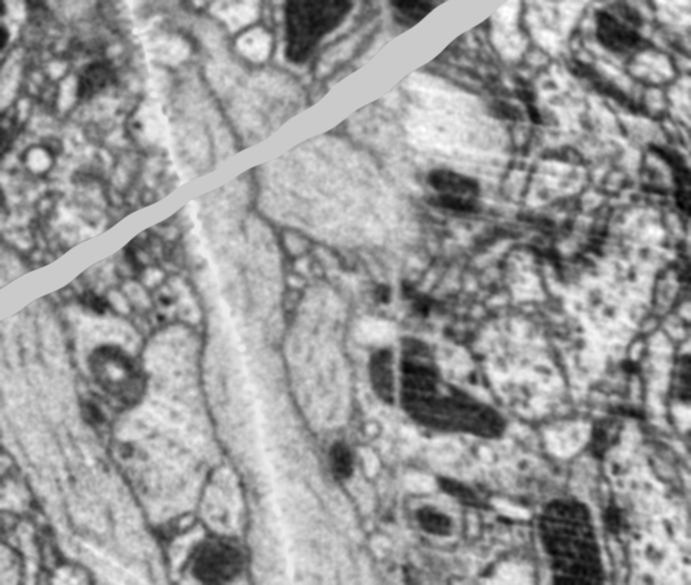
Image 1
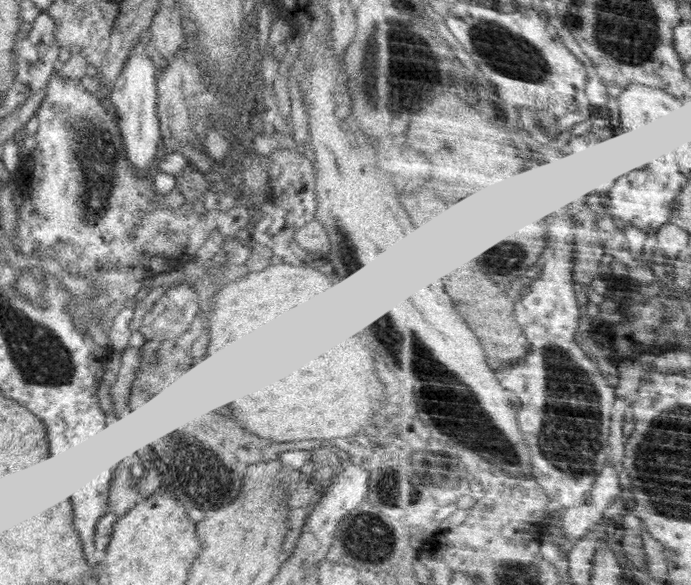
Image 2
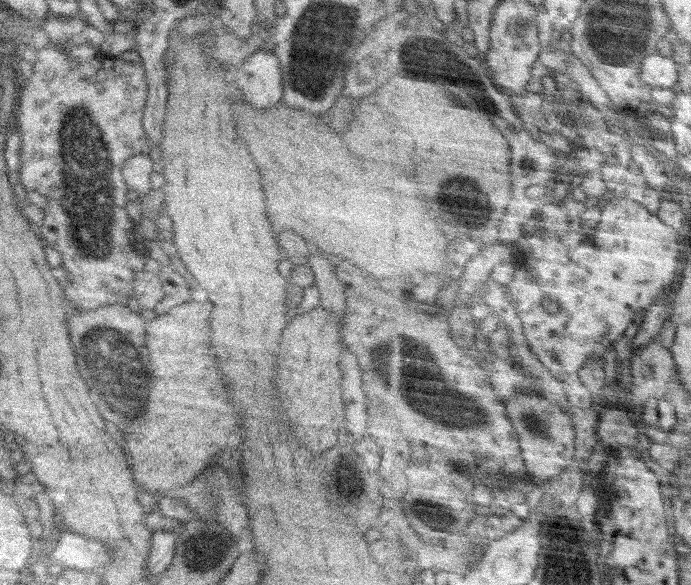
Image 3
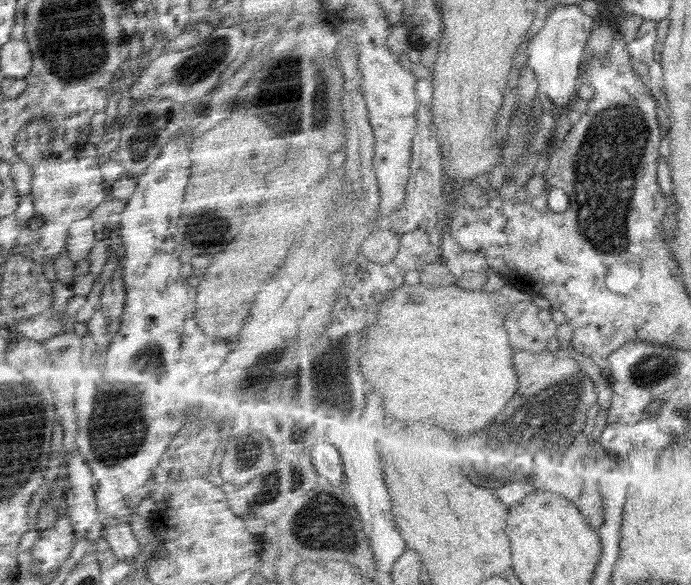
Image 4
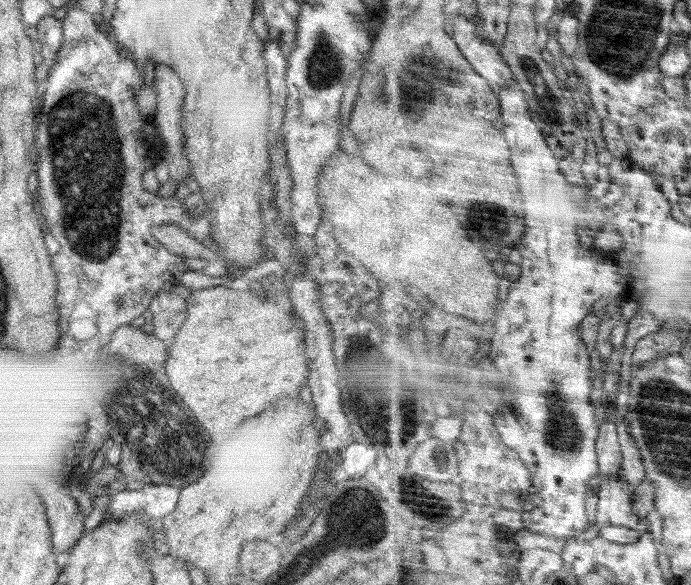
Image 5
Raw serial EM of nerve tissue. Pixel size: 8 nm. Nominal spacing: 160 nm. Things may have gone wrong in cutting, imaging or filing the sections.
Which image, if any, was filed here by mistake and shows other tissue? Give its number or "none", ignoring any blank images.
none

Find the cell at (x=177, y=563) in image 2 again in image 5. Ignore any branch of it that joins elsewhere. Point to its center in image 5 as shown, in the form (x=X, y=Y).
(x=108, y=576)

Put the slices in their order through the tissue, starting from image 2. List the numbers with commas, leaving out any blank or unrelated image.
2, 4, 5, 3, 1

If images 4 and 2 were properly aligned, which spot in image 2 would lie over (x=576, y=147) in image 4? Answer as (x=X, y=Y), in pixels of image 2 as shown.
(x=115, y=128)

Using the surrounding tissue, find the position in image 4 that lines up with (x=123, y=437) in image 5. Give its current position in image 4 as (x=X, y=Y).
(x=577, y=439)

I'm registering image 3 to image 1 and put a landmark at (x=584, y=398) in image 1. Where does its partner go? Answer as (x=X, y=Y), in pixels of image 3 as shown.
(x=579, y=394)

